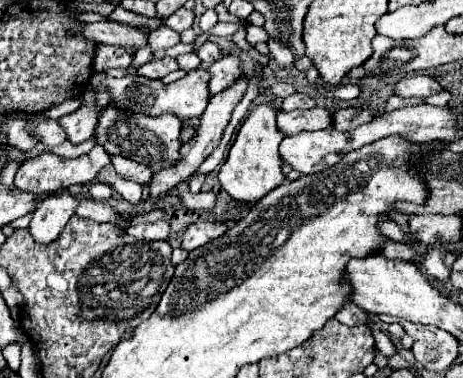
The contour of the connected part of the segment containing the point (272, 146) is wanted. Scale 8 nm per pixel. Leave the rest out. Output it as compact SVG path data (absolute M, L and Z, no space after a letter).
M268 103L254 105L254 109L244 119L230 151L226 163L220 167L218 179L222 189L242 203L254 203L270 193L284 181L282 175L282 159L278 155L278 145L282 141L282 133L276 127L276 111Z

